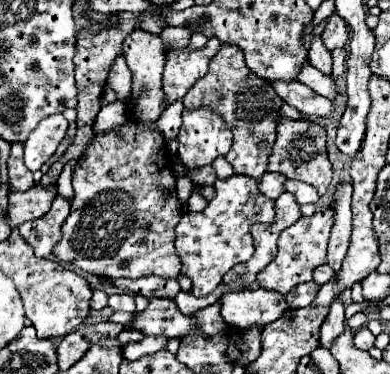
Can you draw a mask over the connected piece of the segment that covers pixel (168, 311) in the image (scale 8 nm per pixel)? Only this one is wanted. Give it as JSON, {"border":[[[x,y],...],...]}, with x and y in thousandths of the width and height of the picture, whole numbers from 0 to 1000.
{"border":[[[385,794],[379,821],[359,837],[349,832],[344,853],[323,874],[359,885],[364,896],[426,896],[431,906],[467,906],[503,880],[503,848],[462,837],[446,799]]]}

